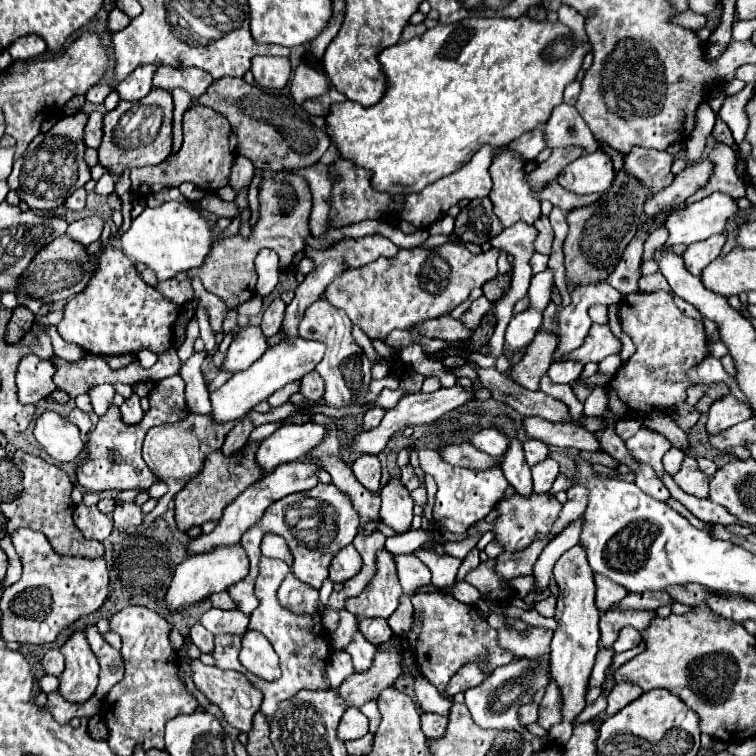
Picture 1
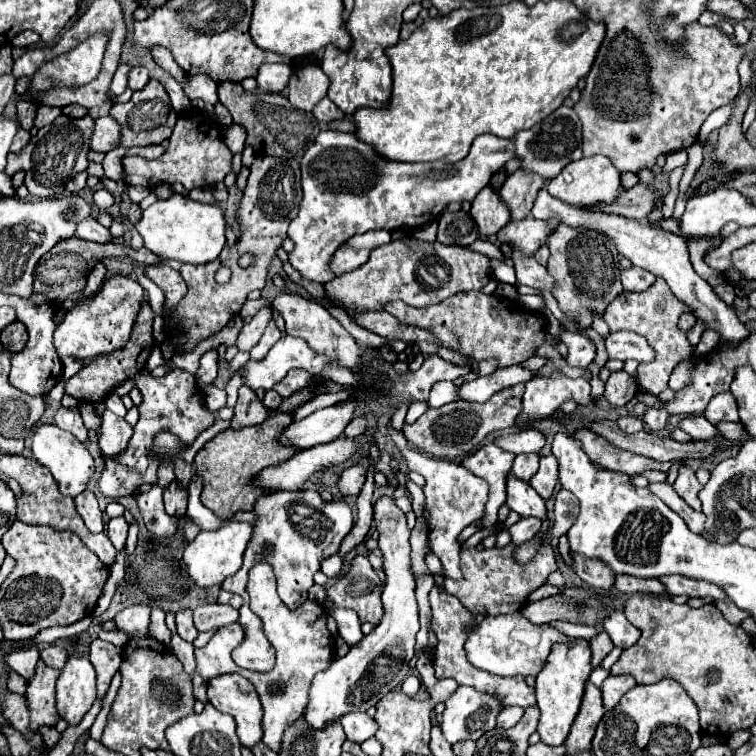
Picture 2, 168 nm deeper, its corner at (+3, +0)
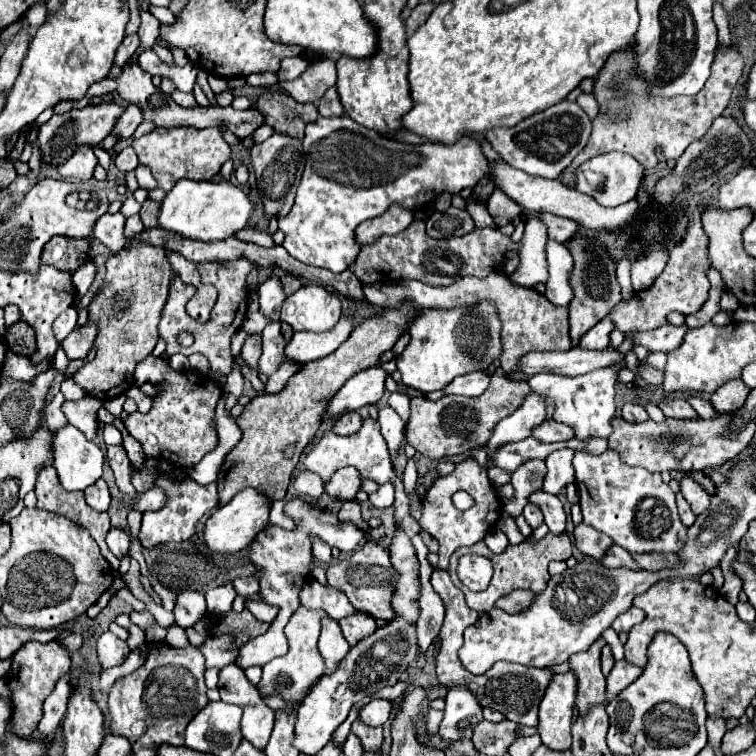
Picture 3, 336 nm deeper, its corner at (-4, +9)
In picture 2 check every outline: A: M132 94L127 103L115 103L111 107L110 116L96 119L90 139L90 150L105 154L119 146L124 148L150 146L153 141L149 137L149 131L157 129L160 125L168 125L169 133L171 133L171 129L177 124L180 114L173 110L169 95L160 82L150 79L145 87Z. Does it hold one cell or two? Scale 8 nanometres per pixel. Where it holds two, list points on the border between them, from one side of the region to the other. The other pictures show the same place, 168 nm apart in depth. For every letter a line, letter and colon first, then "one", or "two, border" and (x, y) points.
A: two, border (110, 115), (120, 127), (120, 145)

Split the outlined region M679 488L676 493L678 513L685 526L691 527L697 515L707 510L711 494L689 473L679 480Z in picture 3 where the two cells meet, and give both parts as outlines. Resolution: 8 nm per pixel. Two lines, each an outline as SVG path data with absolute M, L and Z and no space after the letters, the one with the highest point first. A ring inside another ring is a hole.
M685 473L679 480L679 488L679 492L688 501L688 505L694 514L703 514L707 510L710 504L711 494L691 474Z
M678 491L678 493L676 493L676 497L677 497L678 513L682 522L687 527L693 526L697 518L697 514L694 514L694 512L692 512L692 509L688 505L688 501L683 498L682 493Z

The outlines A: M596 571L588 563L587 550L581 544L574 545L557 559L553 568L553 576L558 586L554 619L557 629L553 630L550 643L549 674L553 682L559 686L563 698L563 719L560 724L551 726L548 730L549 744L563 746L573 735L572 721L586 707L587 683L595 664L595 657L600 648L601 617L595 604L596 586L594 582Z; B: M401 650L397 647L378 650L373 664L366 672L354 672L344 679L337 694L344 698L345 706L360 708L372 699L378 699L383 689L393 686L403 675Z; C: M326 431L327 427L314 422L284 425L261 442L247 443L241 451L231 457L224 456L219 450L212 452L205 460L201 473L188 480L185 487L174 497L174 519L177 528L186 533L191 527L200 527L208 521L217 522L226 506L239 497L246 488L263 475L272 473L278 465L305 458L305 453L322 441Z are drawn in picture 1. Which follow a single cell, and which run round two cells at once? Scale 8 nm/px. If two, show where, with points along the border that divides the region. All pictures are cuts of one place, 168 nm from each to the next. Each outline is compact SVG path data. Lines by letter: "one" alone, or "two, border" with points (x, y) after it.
A: one
B: one
C: two, border (259, 442), (254, 458), (263, 474)

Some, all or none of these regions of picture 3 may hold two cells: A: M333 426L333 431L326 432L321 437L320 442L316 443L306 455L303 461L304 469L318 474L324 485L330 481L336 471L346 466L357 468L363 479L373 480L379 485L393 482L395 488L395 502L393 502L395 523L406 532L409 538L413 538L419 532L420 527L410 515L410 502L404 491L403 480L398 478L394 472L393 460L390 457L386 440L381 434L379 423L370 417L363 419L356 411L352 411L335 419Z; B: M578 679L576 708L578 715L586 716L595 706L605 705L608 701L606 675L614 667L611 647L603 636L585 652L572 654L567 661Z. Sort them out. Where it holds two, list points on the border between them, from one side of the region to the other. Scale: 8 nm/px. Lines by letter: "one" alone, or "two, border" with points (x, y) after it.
A: two, border (363, 419), (362, 424), (354, 433), (341, 435), (333, 430)
B: two, border (606, 643), (600, 651), (600, 668), (605, 675)

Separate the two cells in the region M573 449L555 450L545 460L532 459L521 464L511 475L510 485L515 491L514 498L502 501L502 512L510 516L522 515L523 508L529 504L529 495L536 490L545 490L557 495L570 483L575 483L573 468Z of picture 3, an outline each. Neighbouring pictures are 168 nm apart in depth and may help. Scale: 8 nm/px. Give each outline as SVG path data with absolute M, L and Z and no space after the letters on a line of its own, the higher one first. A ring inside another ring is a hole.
M564 448L555 450L545 458L547 473L543 480L543 490L548 494L557 495L570 483L575 483L574 455L573 449Z
M532 459L521 464L511 475L510 480L515 496L502 501L502 512L506 512L513 517L521 516L523 508L526 507L526 504L529 504L529 495L532 495L536 490L543 489L543 480L546 473L545 460Z

